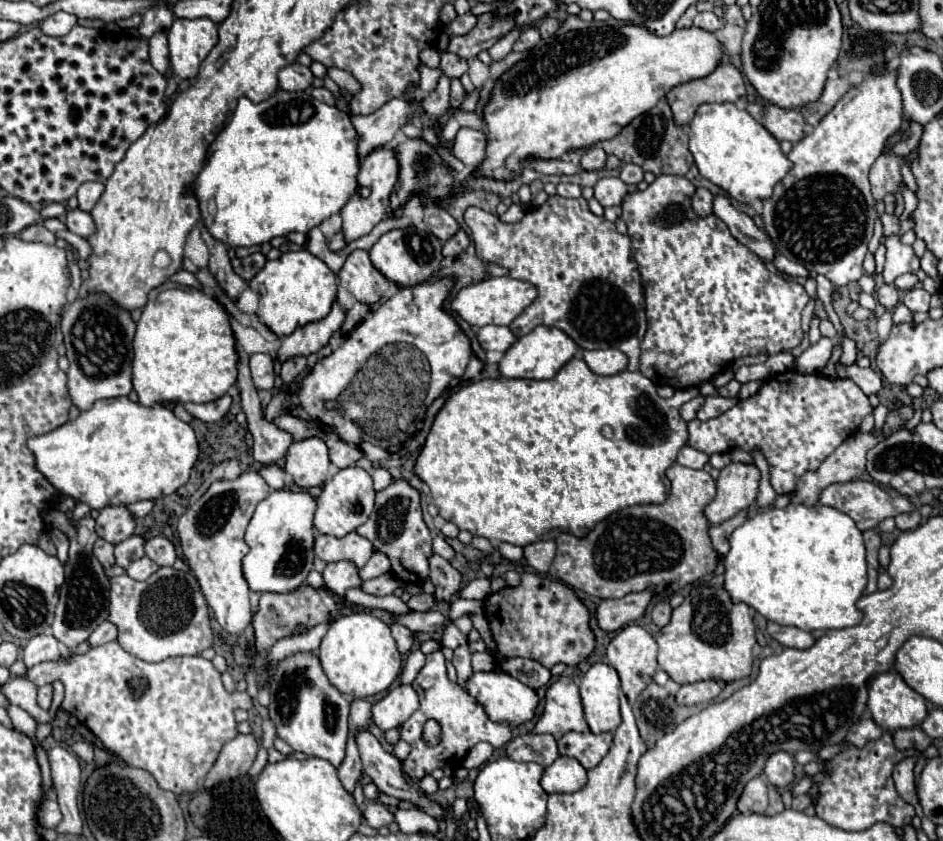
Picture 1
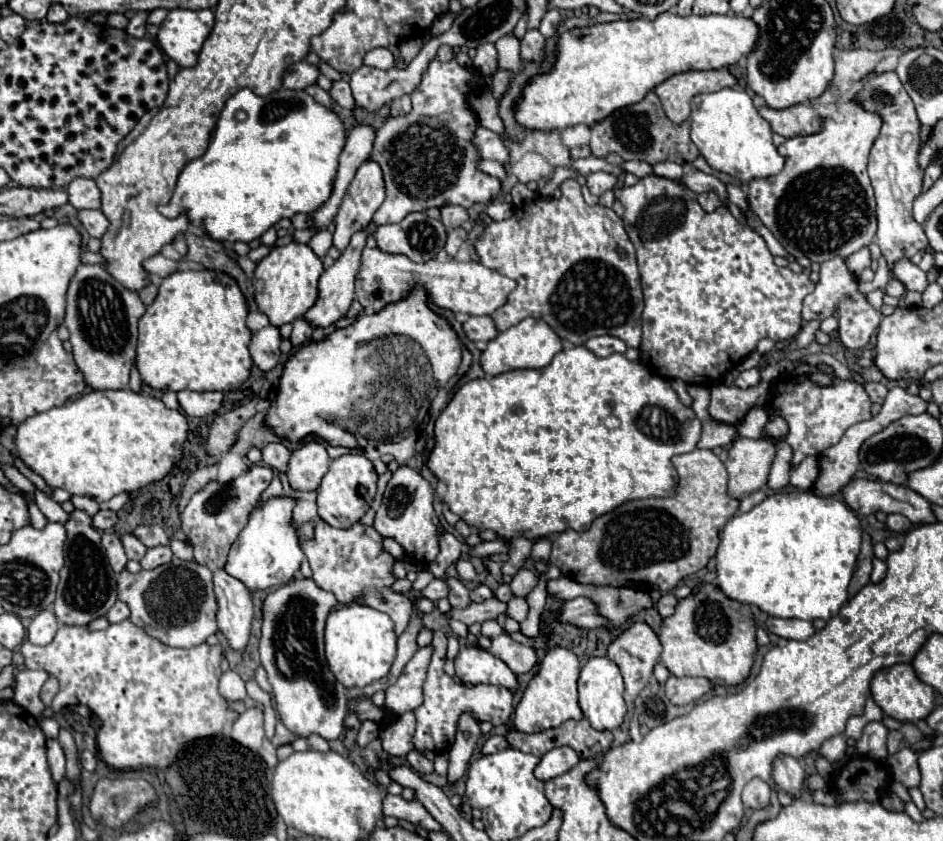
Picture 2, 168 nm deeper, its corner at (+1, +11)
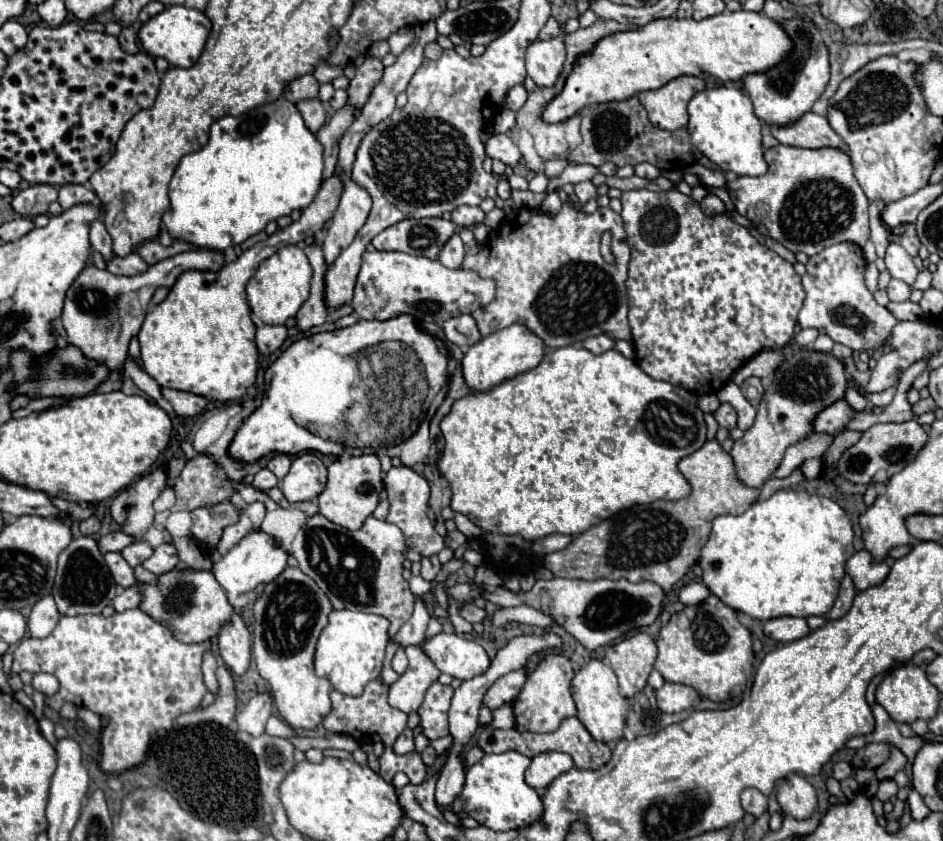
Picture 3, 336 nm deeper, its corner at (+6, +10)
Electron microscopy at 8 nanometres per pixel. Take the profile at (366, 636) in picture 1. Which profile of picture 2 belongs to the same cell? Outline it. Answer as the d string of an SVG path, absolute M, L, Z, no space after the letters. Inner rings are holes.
M346 605L326 619L326 659L334 677L344 687L366 687L388 675L396 657L394 623L386 613L368 605Z

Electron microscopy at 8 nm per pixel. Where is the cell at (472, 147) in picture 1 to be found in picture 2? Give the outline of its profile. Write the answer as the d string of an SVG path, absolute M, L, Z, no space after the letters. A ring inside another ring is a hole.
M478 125L472 143L478 147L478 155L482 159L494 159L502 165L508 163L508 151L504 147L504 139L500 135L496 135L494 131Z

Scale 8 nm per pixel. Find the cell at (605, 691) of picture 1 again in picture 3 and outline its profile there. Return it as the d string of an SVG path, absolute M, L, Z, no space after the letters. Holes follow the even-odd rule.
M601 660L587 662L571 682L571 694L577 704L577 718L589 730L589 734L605 744L615 744L623 738L623 728L627 720L629 702L619 694L619 684L615 672Z

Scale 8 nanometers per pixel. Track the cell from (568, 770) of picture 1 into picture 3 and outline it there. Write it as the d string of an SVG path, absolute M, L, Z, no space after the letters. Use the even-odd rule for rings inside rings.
M565 752L537 754L525 772L525 782L535 790L543 790L557 776L565 774L571 768L573 768L573 758L569 758L569 754L565 754Z

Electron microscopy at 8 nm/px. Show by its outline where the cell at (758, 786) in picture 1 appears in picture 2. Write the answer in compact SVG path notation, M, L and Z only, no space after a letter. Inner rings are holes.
M754 777L752 781L746 783L744 791L742 791L742 801L746 807L750 809L762 809L768 805L770 801L770 785L758 777Z

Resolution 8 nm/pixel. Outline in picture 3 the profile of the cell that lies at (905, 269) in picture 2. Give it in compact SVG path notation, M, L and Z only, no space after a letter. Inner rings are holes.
M891 242L887 246L887 254L885 254L885 264L887 264L887 270L891 272L893 278L899 278L899 280L905 280L907 284L913 284L915 278L917 278L917 268L913 264L913 258L905 252L905 248L901 244L895 244Z

